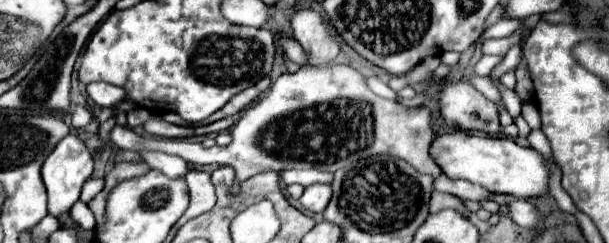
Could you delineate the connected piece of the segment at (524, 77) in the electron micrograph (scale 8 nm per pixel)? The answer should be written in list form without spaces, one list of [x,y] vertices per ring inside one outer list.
[[[522,49],[522,61],[516,69],[516,89],[514,89],[522,101],[528,101],[532,97],[532,79],[526,69],[526,59],[524,59],[524,49]]]

